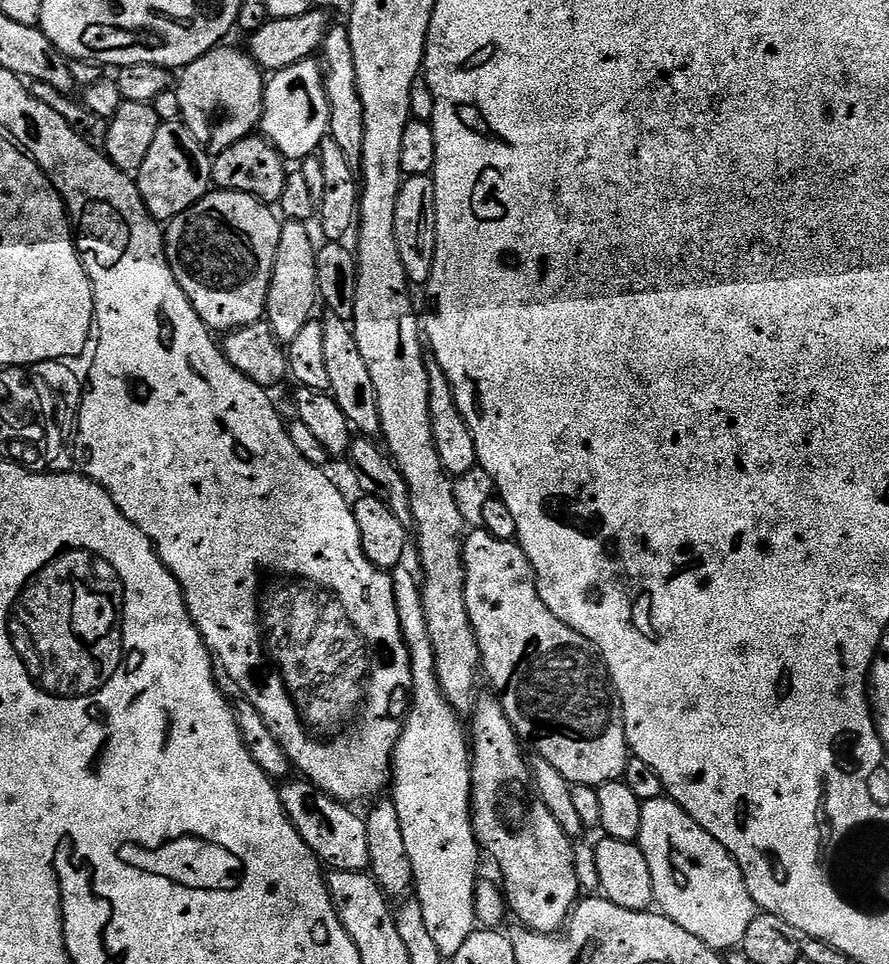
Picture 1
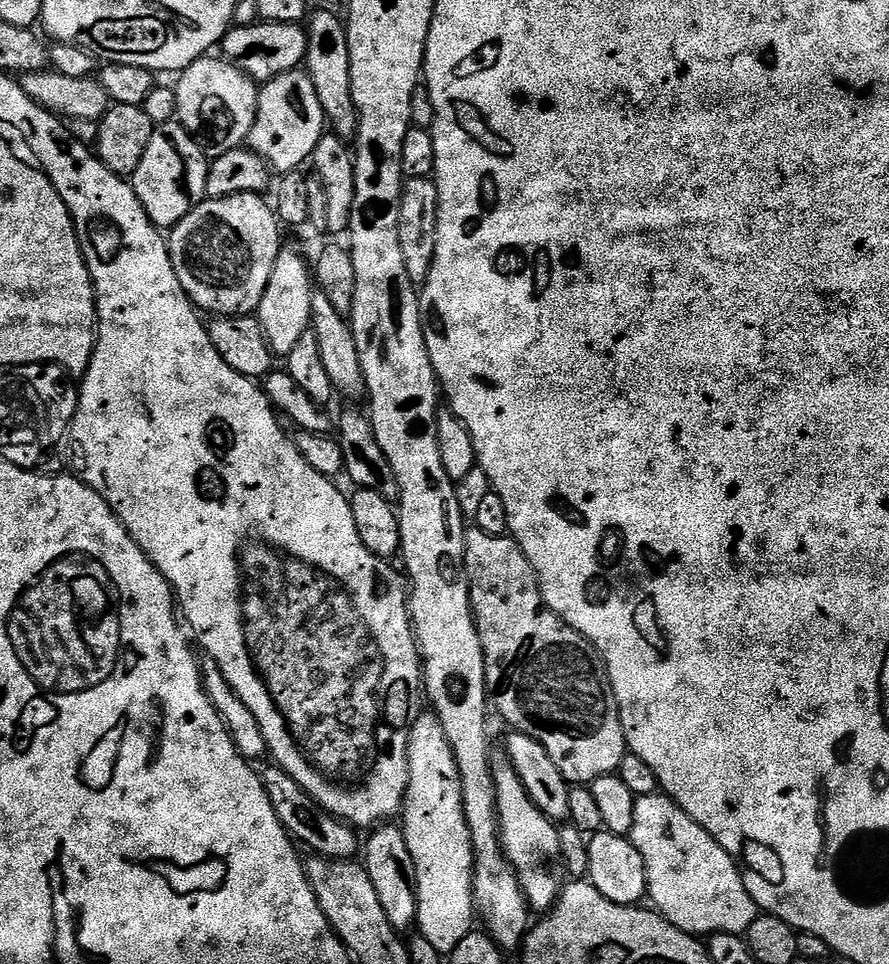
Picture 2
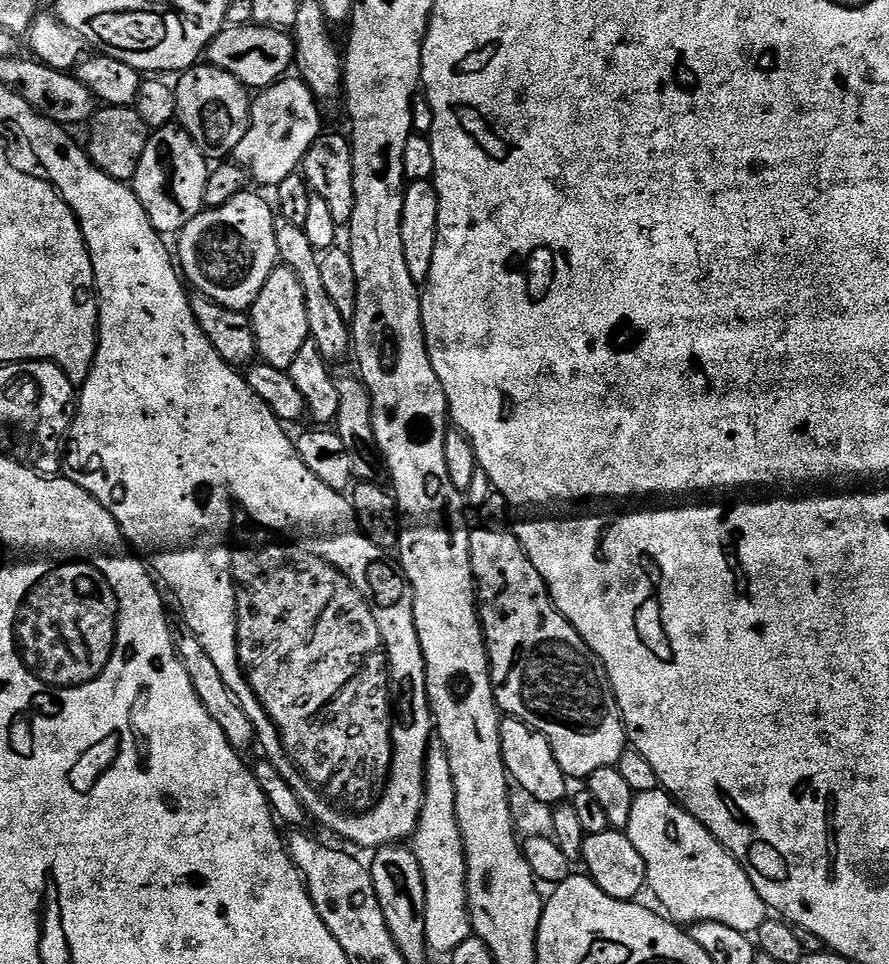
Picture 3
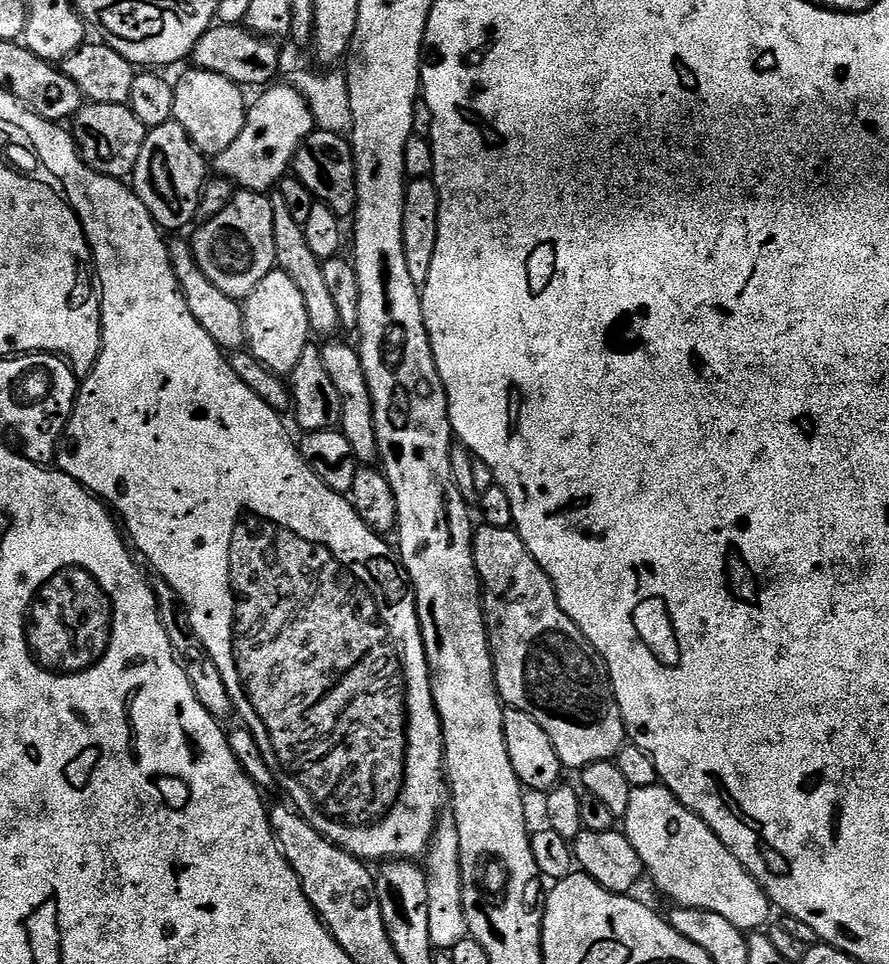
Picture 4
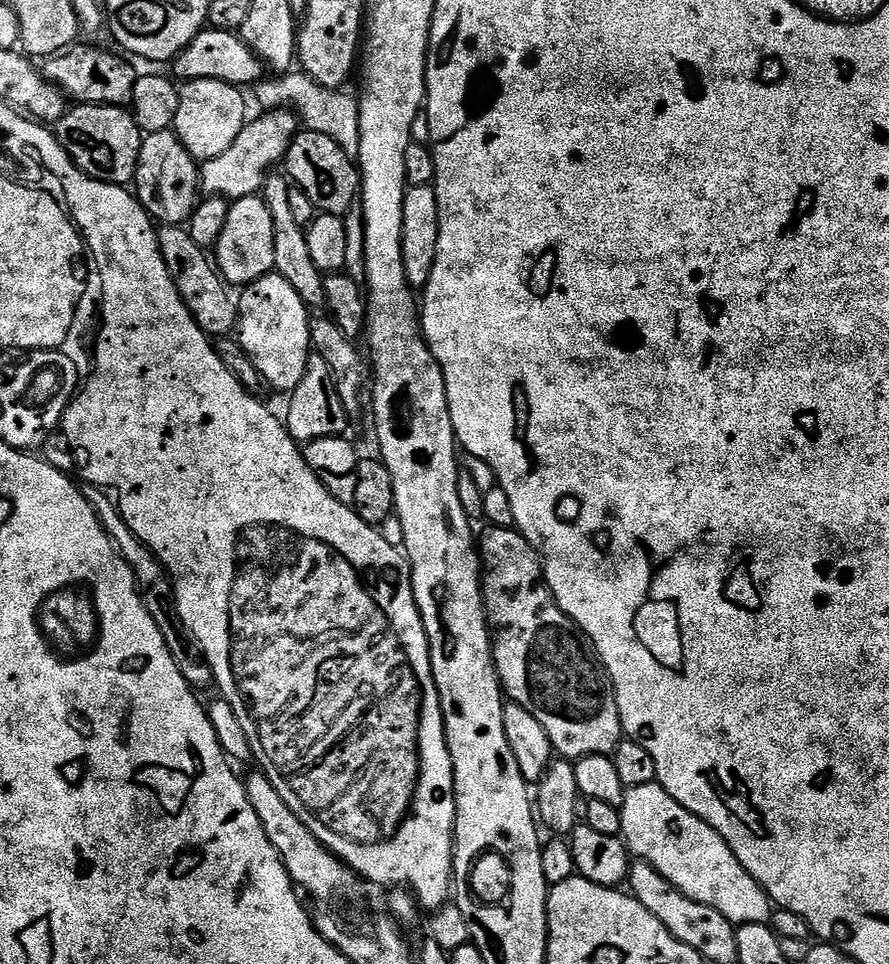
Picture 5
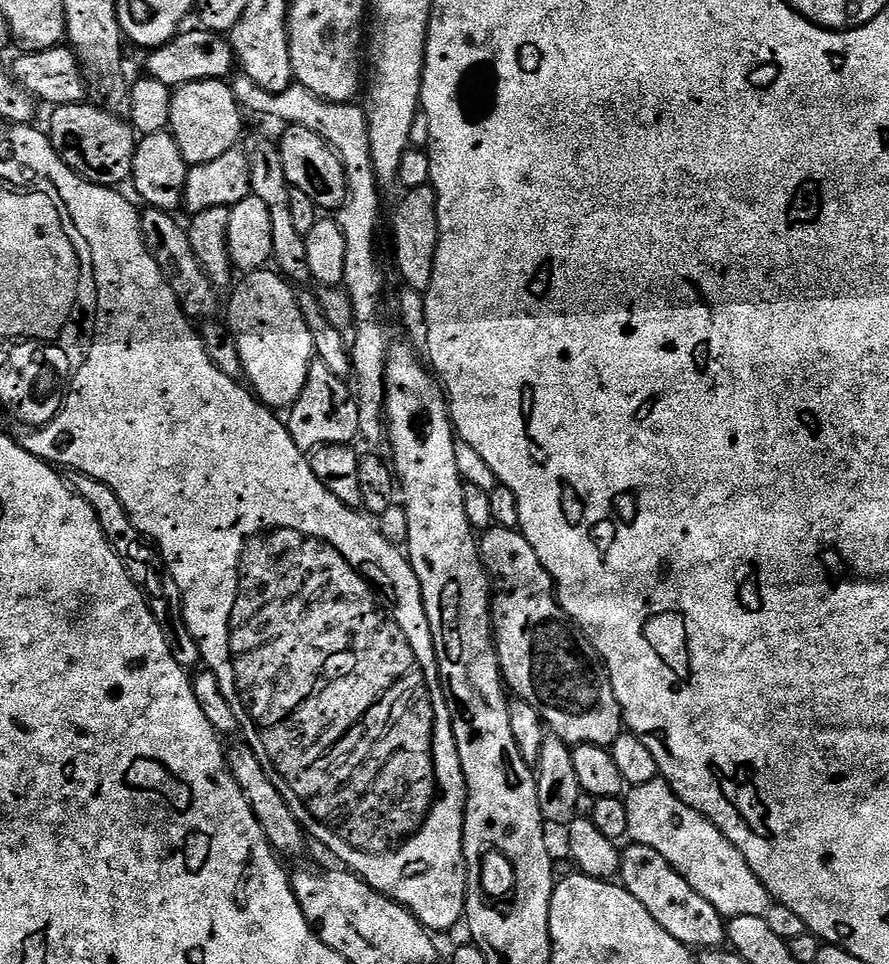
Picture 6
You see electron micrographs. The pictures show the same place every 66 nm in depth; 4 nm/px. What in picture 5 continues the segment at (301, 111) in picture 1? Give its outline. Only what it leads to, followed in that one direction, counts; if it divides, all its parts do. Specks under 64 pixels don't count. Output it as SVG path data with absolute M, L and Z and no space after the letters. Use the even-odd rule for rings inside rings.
M268 110L257 120L249 119L243 130L234 138L234 146L218 158L203 161L199 165L200 191L205 197L222 196L229 202L235 202L255 196L263 189L276 163L288 155L288 148L298 131L298 117L291 110Z

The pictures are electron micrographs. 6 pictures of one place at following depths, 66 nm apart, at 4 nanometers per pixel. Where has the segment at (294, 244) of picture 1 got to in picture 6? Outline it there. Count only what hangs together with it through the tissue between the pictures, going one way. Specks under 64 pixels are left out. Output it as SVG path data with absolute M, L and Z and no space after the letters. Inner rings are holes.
M257 270L247 273L243 277L245 280L240 285L237 283L231 289L231 291L233 290L232 301L229 304L227 301L226 304L226 312L228 308L226 323L236 339L238 358L244 367L243 379L250 385L256 399L273 410L281 410L280 408L288 410L302 394L302 390L306 386L308 371L314 363L312 331L309 330L304 321L297 293L295 291L292 293L293 285L279 271L268 271Z

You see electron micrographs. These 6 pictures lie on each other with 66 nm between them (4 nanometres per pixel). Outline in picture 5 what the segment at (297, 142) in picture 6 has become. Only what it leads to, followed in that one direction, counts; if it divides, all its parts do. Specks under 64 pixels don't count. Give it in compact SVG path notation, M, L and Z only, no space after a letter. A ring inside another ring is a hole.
M307 130L297 131L296 136L292 140L292 145L288 148L288 155L286 157L286 165L288 164L288 169L286 169L286 175L295 187L301 188L306 194L306 198L310 198L310 202L314 202L317 213L324 213L326 215L334 215L336 217L343 217L345 215L344 211L351 206L352 203L357 203L358 197L362 192L362 179L360 176L360 169L358 167L357 161L350 154L346 154L346 150L342 150L342 146L338 146L338 142L334 142L334 138L326 138L326 134L318 134L317 132L310 132Z

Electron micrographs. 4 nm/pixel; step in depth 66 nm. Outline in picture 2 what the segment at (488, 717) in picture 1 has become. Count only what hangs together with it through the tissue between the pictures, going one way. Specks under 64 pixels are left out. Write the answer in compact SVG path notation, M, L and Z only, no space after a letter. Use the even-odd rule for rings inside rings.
M507 755L491 761L492 780L496 783L496 818L500 821L500 845L504 847L508 861L520 877L520 888L527 897L531 911L544 914L560 898L562 883L548 869L548 859L560 856L560 828L544 816L542 810L531 800L522 778L509 763Z

